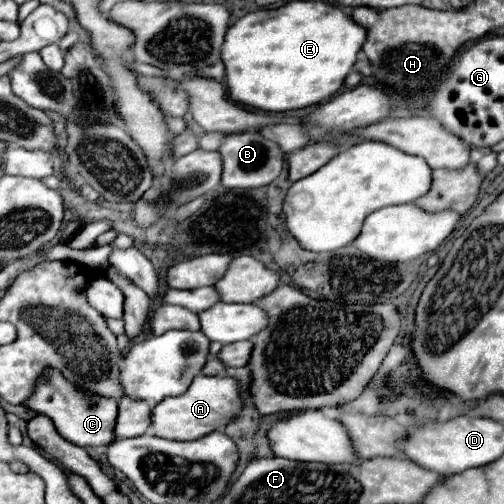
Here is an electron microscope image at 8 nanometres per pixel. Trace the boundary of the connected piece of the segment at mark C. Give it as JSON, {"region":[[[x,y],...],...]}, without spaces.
{"region":[[[56,370],[46,372],[48,380],[40,380],[34,396],[26,402],[28,408],[32,408],[36,414],[44,414],[50,420],[54,420],[56,430],[70,442],[78,446],[108,446],[116,440],[114,424],[118,416],[118,402],[108,400],[96,394],[86,394],[82,390],[76,390],[70,382],[64,382],[64,376]]]}

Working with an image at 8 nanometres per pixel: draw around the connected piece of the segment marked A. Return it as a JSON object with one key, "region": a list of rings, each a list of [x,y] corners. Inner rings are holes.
{"region":[[[196,376],[180,396],[168,396],[152,410],[152,432],[170,440],[198,440],[214,430],[222,430],[242,410],[238,380],[230,376]]]}

